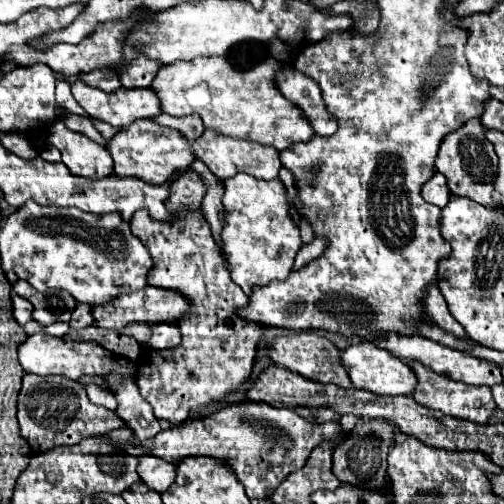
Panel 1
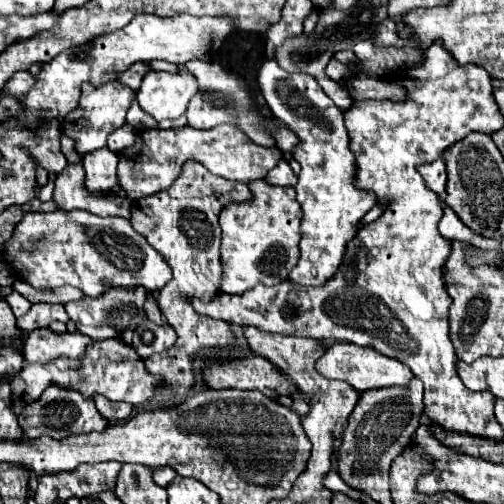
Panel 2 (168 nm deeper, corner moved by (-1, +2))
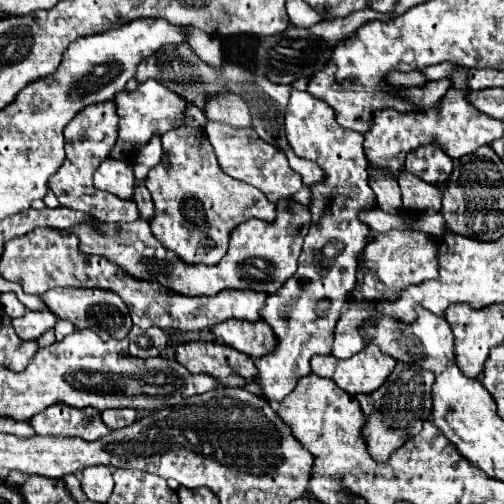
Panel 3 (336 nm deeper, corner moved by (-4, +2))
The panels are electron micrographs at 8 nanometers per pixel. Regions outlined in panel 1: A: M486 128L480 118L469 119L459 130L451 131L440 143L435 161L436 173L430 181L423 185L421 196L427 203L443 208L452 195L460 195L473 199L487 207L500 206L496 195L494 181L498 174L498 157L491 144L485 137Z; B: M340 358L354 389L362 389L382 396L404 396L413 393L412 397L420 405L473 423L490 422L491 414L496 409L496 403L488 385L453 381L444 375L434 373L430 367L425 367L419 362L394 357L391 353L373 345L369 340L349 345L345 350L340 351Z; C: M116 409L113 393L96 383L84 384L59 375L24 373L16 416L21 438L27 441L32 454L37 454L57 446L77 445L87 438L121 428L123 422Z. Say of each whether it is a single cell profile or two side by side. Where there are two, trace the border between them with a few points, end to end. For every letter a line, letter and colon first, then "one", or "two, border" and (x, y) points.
A: two, border (436, 172), (440, 172), (444, 176), (452, 194)
B: two, border (401, 359), (414, 373), (415, 385), (412, 390), (413, 392)
C: two, border (84, 384), (86, 395), (93, 403), (115, 410)

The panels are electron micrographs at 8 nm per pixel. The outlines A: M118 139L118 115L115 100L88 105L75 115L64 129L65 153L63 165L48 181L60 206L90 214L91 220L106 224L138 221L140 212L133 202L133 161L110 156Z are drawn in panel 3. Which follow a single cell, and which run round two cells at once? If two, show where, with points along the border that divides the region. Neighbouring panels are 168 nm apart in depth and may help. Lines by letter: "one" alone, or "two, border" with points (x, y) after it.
A: two, border (110, 156), (94, 170), (93, 185), (100, 190), (107, 190), (123, 199), (131, 200)

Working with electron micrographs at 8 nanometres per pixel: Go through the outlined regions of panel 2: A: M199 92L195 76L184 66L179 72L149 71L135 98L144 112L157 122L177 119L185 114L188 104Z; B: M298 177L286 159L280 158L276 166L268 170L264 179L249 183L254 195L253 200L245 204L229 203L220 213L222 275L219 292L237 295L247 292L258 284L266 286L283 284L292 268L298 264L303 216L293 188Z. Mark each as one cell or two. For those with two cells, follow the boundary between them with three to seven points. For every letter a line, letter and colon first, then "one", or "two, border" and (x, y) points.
A: one
B: two, border (263, 179), (269, 184), (290, 186), (292, 188)

